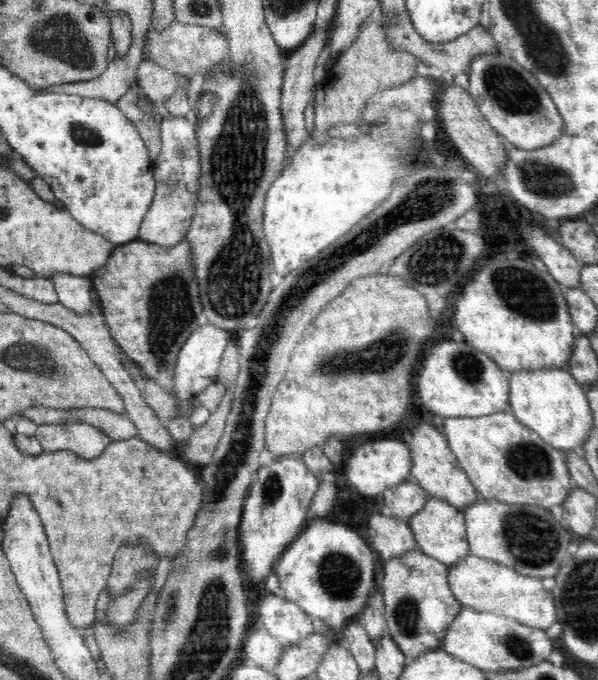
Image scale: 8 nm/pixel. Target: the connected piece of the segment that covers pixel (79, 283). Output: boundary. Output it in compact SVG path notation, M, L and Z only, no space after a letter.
M58 272L50 280L56 287L58 300L62 306L78 314L90 312L90 304L95 298L92 279L88 276L72 276Z

